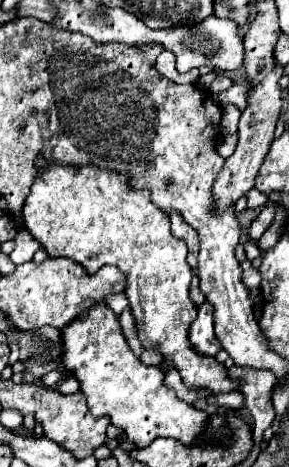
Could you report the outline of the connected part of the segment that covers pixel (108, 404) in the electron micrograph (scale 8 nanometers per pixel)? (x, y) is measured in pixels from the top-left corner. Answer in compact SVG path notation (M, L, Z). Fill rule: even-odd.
M102 302L94 304L82 322L62 328L64 358L62 364L80 380L80 390L88 396L88 408L94 418L108 416L122 428L136 448L146 448L154 438L174 438L184 446L202 444L208 414L176 398L176 392L164 386L164 372L156 366L144 366L128 348L116 314Z

